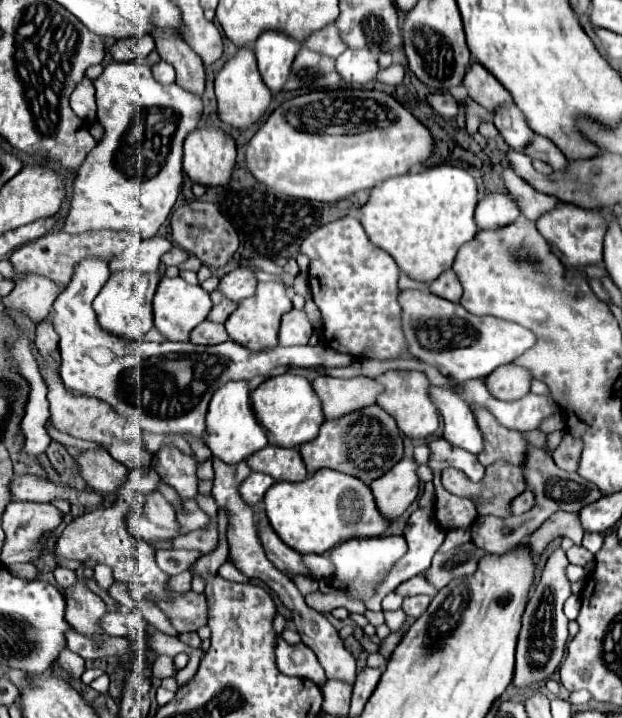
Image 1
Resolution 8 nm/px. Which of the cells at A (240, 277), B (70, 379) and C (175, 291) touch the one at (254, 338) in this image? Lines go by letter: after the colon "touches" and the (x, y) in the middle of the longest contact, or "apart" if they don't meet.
A: touches (251, 295)
B: touches (249, 347)
C: apart

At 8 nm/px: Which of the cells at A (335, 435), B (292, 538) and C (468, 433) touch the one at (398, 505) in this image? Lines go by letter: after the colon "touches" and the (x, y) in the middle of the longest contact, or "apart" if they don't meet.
A: touches (387, 471)
B: touches (378, 505)
C: apart

